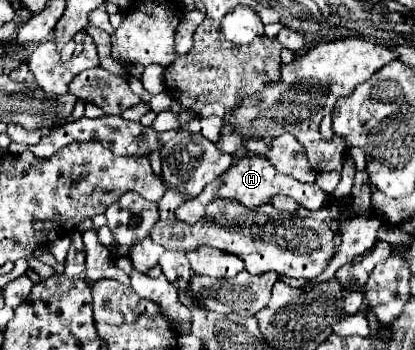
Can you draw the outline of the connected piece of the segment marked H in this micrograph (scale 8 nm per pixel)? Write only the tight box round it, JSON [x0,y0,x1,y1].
[176,156,328,226]

